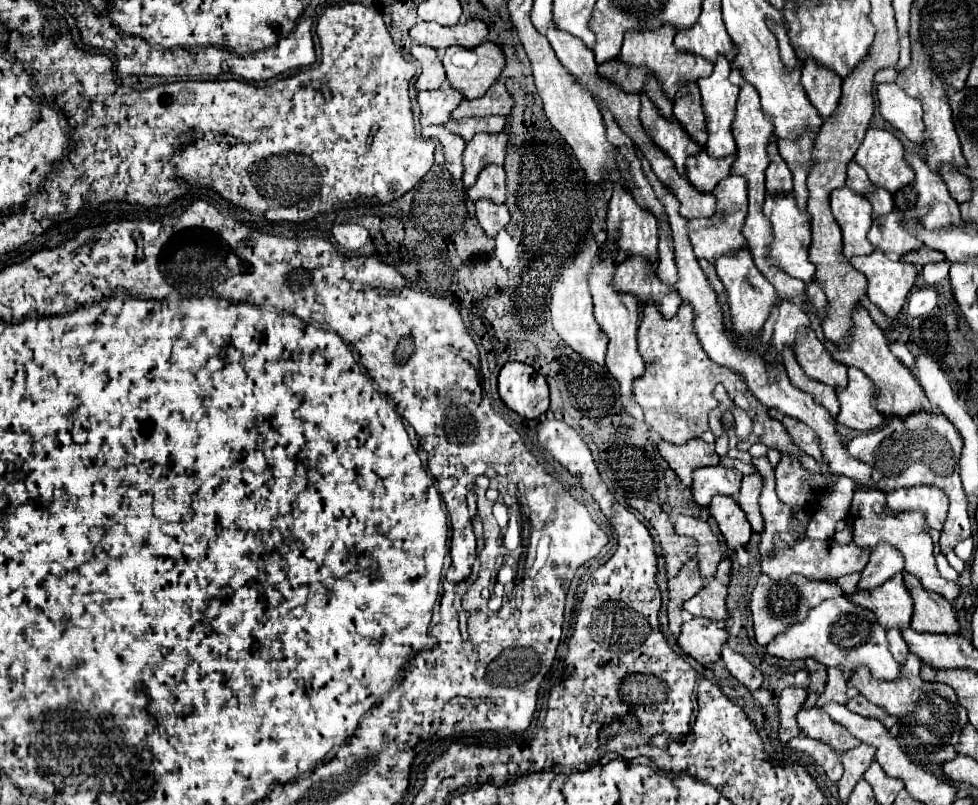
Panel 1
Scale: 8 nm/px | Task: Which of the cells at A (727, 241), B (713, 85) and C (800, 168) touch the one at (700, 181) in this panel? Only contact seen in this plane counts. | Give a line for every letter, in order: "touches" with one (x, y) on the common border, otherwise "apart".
A: touches (720, 180)
B: touches (717, 157)
C: apart

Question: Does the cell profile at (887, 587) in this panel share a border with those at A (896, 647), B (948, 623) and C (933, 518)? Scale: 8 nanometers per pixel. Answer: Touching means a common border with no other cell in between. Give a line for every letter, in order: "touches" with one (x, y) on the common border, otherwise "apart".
A: touches (894, 627)
B: touches (909, 596)
C: apart

